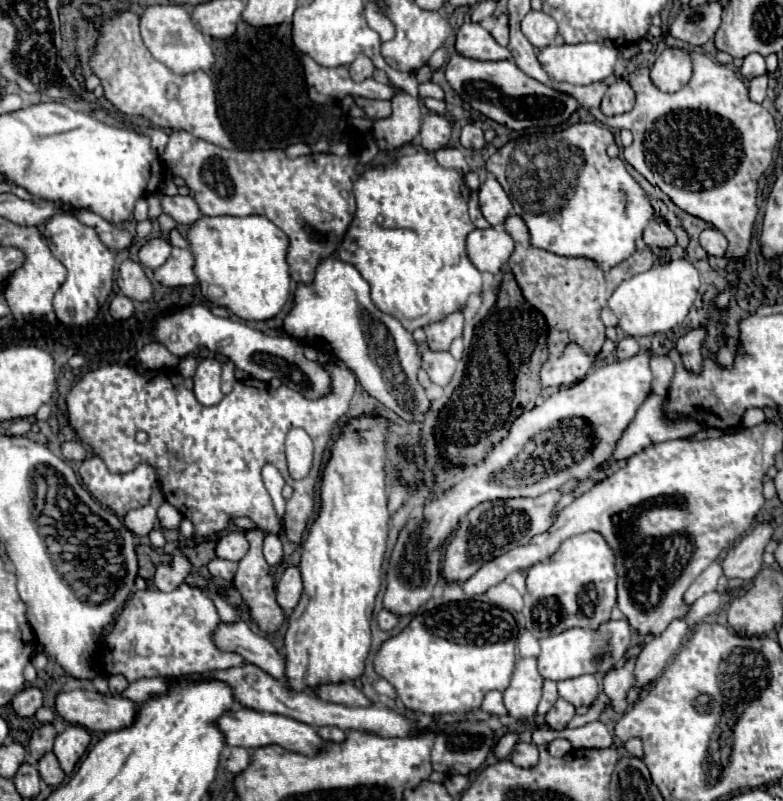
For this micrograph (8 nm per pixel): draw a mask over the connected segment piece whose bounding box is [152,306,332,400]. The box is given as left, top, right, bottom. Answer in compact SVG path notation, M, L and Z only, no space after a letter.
M188 306L170 316L156 320L152 336L164 344L174 356L188 356L198 348L208 348L228 356L240 370L246 370L252 378L272 380L278 378L284 386L300 392L308 400L318 400L332 392L332 378L322 362L312 362L304 356L302 344L290 336L266 336L260 330L248 328L244 322L226 320L214 316L206 306Z

